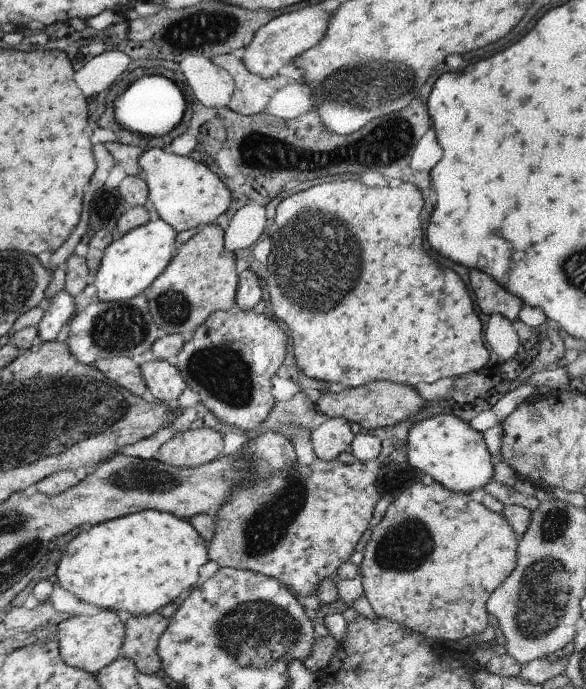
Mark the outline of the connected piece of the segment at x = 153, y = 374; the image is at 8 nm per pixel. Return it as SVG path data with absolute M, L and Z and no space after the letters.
M173 360L143 362L139 368L147 386L149 400L157 400L161 404L177 402L179 394L187 386L179 368L173 364Z

